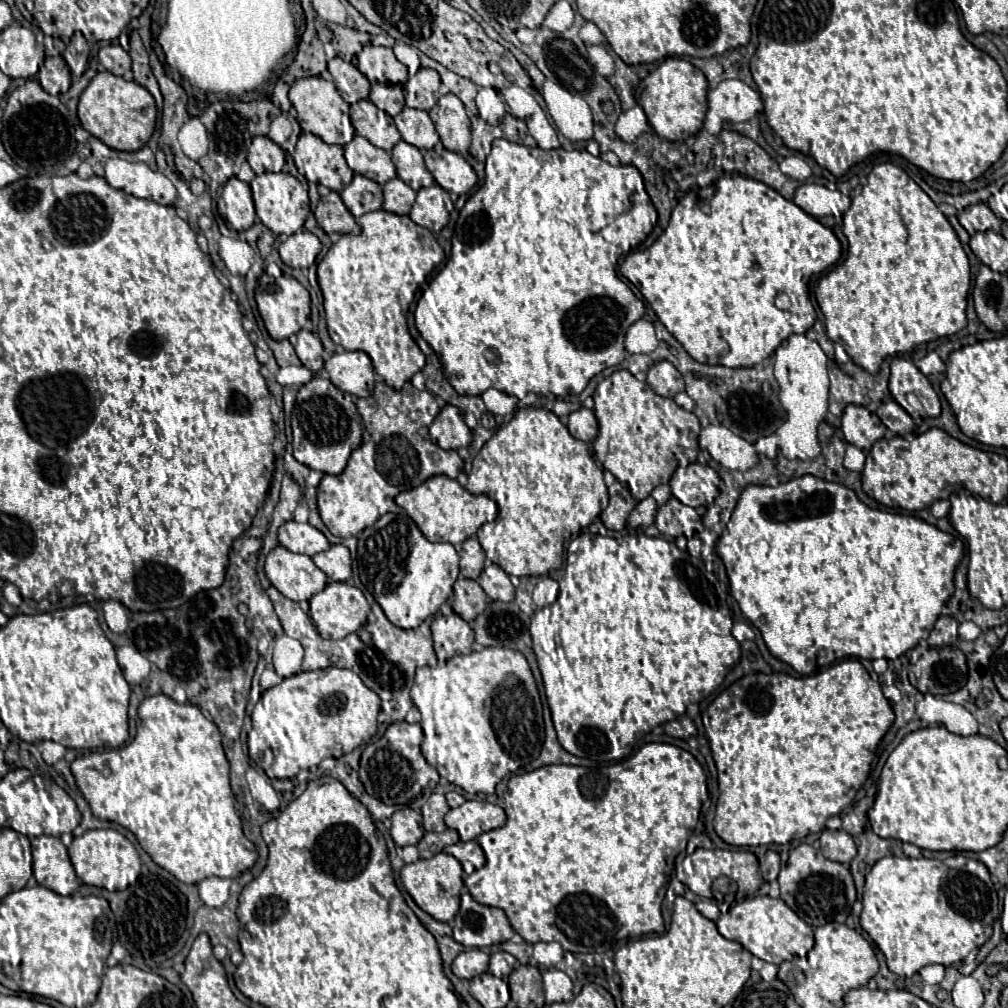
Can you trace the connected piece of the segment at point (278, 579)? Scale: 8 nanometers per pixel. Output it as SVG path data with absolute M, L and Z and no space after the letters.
M282 545L268 553L264 571L270 583L292 601L310 599L328 583L328 577L316 569L314 561L308 555L292 553Z

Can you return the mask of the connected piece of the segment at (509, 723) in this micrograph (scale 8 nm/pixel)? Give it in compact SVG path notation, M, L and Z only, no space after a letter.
M484 647L482 651L452 657L452 661L447 662L444 665L438 663L437 667L416 669L416 679L410 689L412 703L422 713L422 753L440 777L462 787L466 793L492 795L496 785L508 773L514 773L522 765L534 761L544 745L542 701L536 681L530 675L526 657L514 649Z

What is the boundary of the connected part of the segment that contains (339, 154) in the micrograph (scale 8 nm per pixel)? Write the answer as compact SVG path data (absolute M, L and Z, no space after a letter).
M302 133L300 135L292 157L298 172L304 175L310 183L326 185L332 191L342 191L354 177L352 169L346 165L342 145L328 145L328 143L324 143L320 137L316 137L312 133Z

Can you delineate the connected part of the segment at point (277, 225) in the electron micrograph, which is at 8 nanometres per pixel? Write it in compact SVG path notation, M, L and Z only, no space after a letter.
M262 173L254 177L250 187L252 187L256 213L272 233L292 235L304 227L304 221L310 213L310 199L308 199L308 191L300 185L296 177L288 173Z

